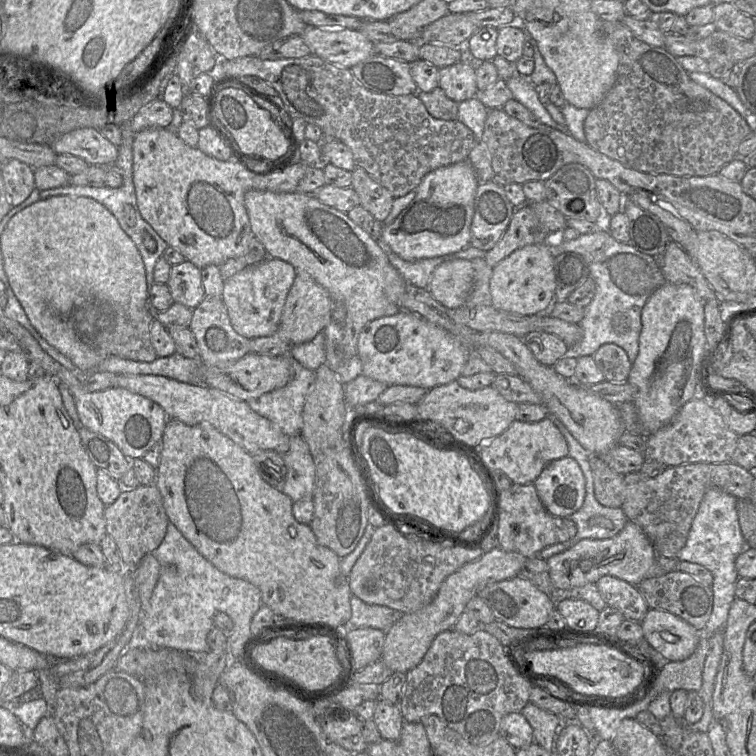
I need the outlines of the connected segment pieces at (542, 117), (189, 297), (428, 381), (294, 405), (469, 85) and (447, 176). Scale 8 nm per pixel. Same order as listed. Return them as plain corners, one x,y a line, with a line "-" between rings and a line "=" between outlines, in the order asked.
516,71
511,78
506,80
506,84
513,94
513,99
528,108
536,120
564,134
570,134
567,126
555,122
539,101
536,86
531,82
529,76
523,76
=
188,260
171,265
170,276
166,284
173,301
181,303
192,310
205,296
201,269
=
400,310
367,323
361,330
357,356
362,363
362,374
392,385
408,385
430,390
456,381
471,356
471,351
445,329
418,314
=
289,352
286,355
290,358
294,377
284,387
246,402
257,414
276,424
284,434
301,435
302,412
316,374
293,359
=
465,52
461,61
439,69
439,87
448,98
460,103
475,97
478,91
476,65
=
468,160
429,172
416,188
412,202
392,223
383,227
377,241
406,261
448,255
470,246
470,227
478,186
475,170

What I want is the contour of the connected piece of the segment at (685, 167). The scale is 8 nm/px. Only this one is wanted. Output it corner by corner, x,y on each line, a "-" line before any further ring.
601,21
601,30
607,35
618,54
617,77
612,88
607,92
602,101
592,108
584,121
586,143
596,151
619,161
624,166
645,173
667,174
672,176
711,176
718,174
720,169
738,157
738,148
741,142
752,133
747,121
727,102
713,94
708,89
694,82
688,72
664,47
649,45
639,40
632,31
621,22

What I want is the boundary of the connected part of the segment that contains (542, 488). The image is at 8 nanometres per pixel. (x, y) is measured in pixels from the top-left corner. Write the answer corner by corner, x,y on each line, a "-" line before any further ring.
568,455
547,464
533,485
554,517
569,517
583,505
585,478
579,464

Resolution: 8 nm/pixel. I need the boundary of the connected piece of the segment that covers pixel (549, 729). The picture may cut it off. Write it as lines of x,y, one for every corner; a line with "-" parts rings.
528,702
521,713
533,729
534,742
551,753
553,737
561,717

